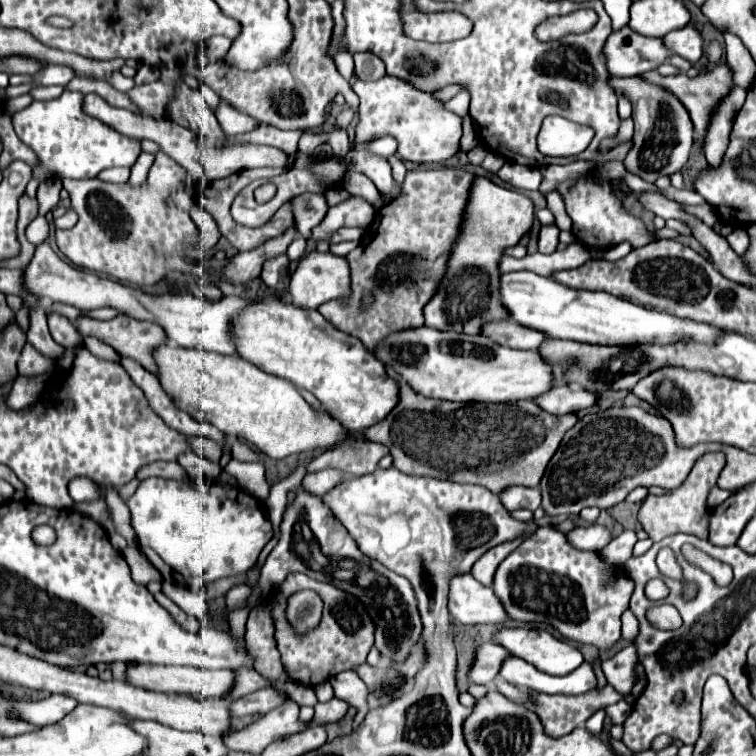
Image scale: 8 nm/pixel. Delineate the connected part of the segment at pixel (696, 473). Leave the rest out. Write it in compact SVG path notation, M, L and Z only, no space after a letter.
M720 451L702 455L702 459L698 459L698 463L694 465L692 473L688 475L688 479L682 487L678 487L676 491L672 491L668 495L648 495L642 501L642 507L638 511L638 521L640 521L642 529L650 535L652 541L662 541L664 537L670 537L674 533L692 533L702 539L708 537L706 527L708 527L710 511L706 507L706 497L708 497L708 491L716 485L722 465L724 465L724 455Z

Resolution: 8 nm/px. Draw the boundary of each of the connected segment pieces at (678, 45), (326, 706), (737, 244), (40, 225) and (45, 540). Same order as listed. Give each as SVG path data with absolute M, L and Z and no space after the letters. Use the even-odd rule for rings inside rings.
M692 25L670 31L668 35L664 35L662 41L664 41L664 47L668 47L670 53L676 53L676 55L688 59L690 63L696 63L704 53L704 41Z
M336 697L326 703L317 703L314 706L314 719L320 723L332 723L339 721L347 713L350 705Z
M736 227L726 239L728 239L728 243L732 245L732 249L734 249L738 255L742 255L742 253L748 249L748 233L746 233L742 227Z
M38 215L30 225L28 225L28 229L26 229L26 237L30 239L30 243L34 243L34 245L40 245L40 243L44 243L46 239L48 239L48 219L46 217L42 217L42 215Z
M46 525L36 527L34 533L32 533L32 537L34 537L34 541L40 543L40 545L50 545L50 543L54 543L54 539L56 539L54 529L52 529L52 527L46 527Z

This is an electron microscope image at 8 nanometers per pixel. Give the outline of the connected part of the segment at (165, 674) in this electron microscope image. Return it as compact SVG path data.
M128 665L126 669L126 683L134 687L142 687L148 691L162 691L162 693L184 693L196 695L202 699L218 699L228 693L228 687L234 685L236 673L226 671L208 671L196 667L162 667L162 665Z

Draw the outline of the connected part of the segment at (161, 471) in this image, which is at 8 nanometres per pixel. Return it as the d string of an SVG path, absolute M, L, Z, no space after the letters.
M174 461L174 463L148 463L146 467L142 467L142 471L138 471L136 479L148 479L148 477L162 477L162 479L176 479L180 481L186 475L186 471Z

